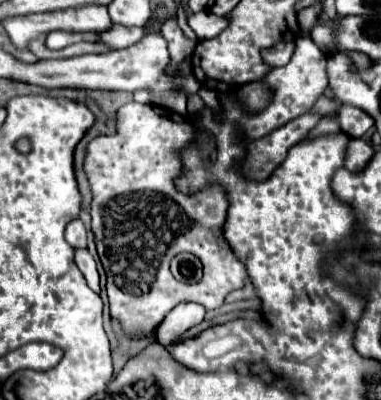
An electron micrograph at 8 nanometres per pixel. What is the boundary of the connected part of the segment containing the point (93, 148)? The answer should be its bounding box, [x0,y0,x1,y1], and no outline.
[85,102,247,338]

